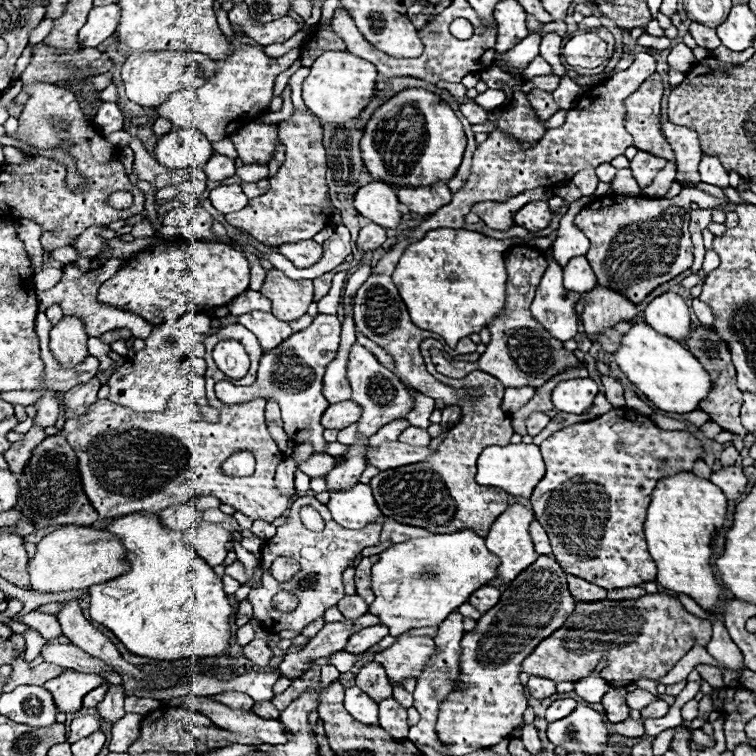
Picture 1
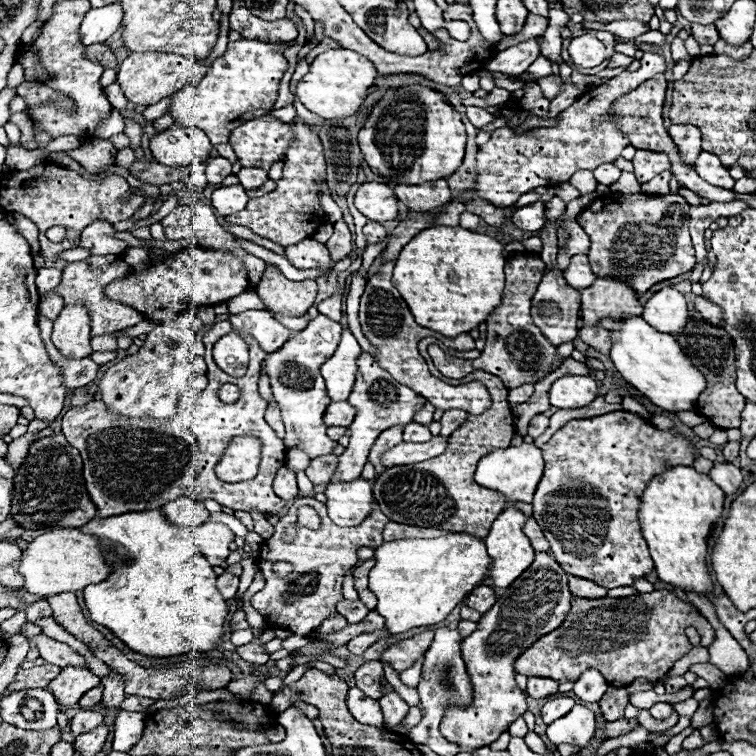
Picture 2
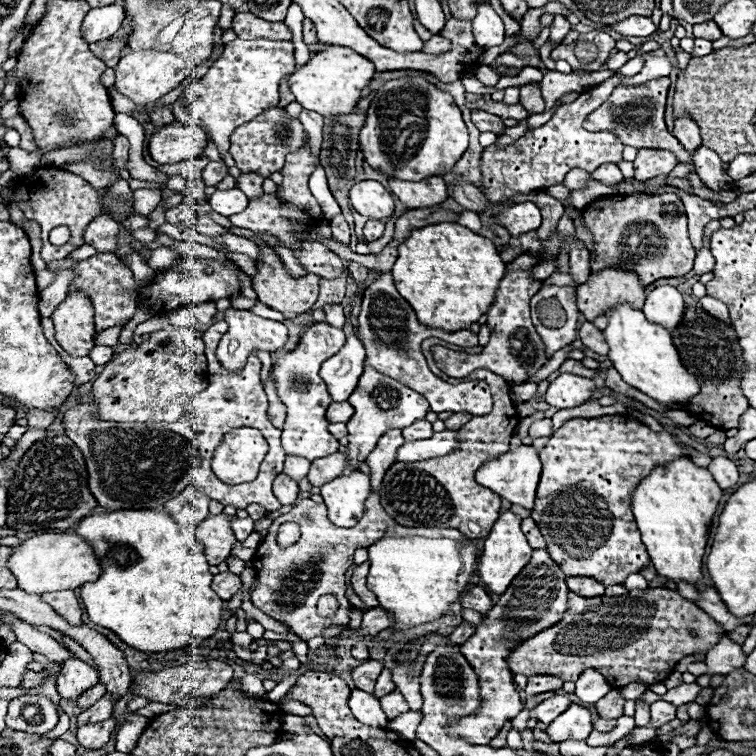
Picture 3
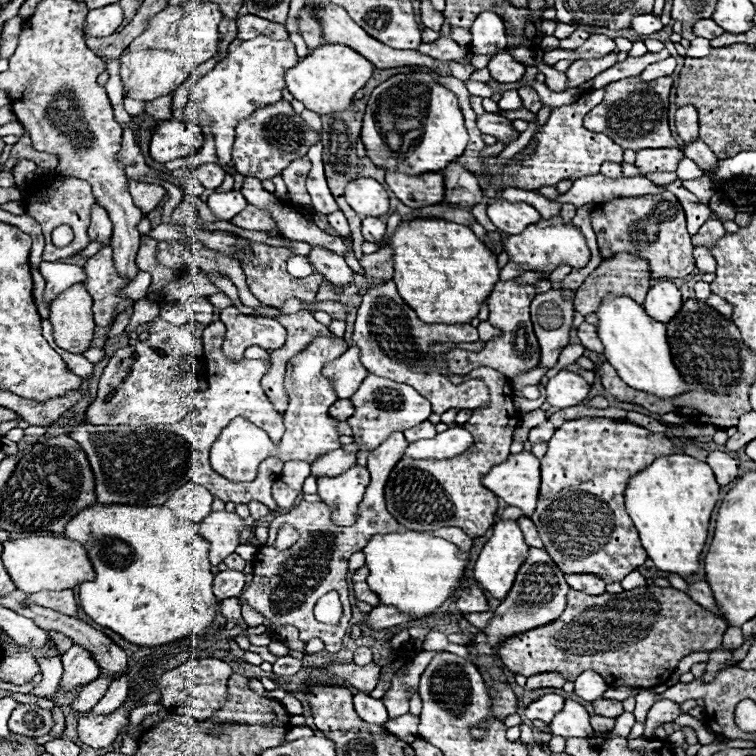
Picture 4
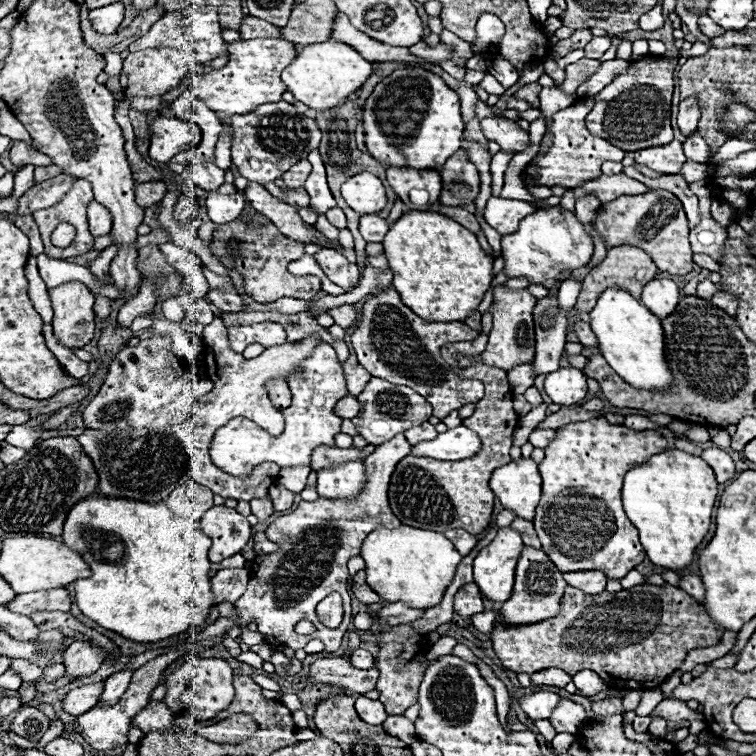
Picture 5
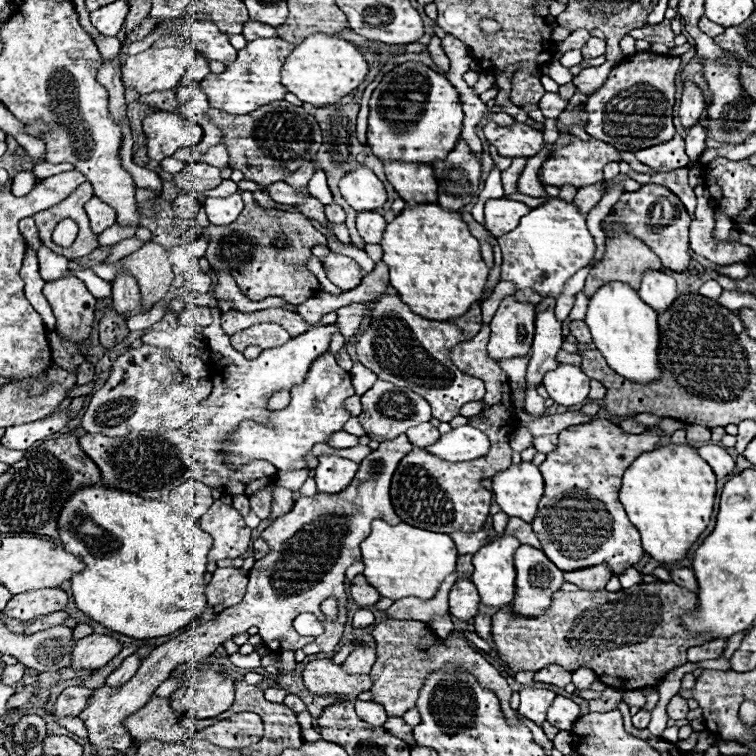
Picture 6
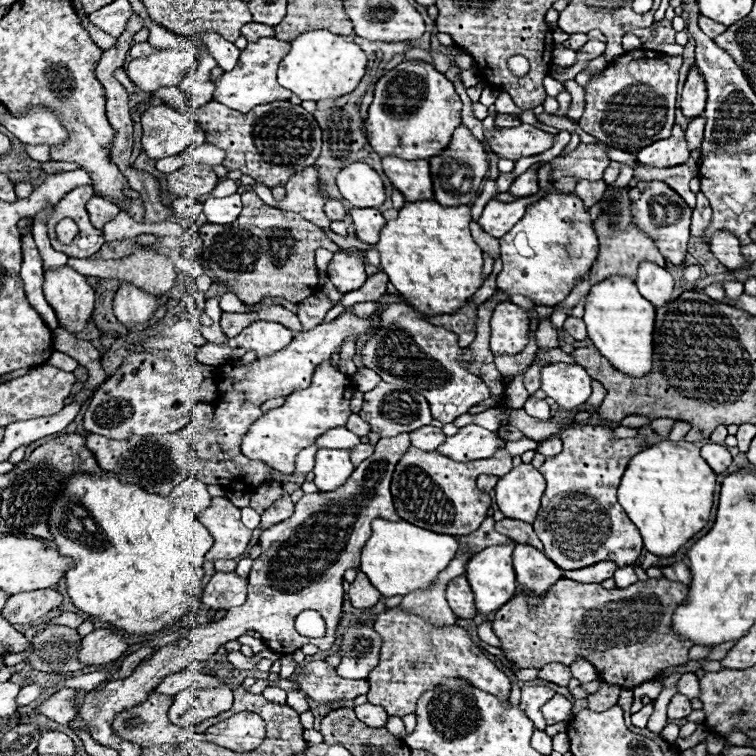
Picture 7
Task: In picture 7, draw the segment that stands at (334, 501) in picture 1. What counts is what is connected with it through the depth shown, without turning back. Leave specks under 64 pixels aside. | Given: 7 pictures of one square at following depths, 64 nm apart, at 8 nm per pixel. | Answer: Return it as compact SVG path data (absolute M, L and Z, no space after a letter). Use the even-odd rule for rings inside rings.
M320 448L316 452L314 484L318 486L318 490L330 492L332 488L338 488L348 480L348 476L354 470L354 466L350 462L350 452L352 450L354 448L336 448L336 450Z

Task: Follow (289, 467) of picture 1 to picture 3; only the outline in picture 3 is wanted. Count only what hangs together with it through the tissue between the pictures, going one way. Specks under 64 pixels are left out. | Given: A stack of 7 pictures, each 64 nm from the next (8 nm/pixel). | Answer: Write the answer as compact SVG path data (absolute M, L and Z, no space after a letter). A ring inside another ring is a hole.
M280 474L274 480L274 496L280 500L282 506L292 506L298 498L298 484L290 480L286 474Z

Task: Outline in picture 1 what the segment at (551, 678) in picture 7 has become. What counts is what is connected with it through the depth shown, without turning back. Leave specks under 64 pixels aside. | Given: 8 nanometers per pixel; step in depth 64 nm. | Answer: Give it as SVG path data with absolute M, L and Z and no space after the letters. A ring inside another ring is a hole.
M530 676L528 684L526 684L528 692L532 698L538 698L538 700L544 700L548 696L552 696L556 692L556 684L548 678L538 678L538 676Z

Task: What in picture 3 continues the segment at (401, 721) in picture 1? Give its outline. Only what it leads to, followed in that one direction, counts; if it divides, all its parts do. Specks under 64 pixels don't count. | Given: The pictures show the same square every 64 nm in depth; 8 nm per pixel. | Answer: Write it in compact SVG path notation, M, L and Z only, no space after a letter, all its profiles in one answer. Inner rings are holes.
M398 688L394 692L390 692L390 694L386 694L380 702L382 702L382 708L384 708L388 720L392 720L392 718L396 718L396 716L400 716L400 714L404 714L404 712L410 710Z

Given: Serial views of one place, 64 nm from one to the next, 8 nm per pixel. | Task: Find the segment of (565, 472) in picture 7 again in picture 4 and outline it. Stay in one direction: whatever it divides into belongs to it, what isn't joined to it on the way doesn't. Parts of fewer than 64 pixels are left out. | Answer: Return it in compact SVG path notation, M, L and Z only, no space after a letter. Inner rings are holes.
M580 418L564 422L554 436L548 440L548 452L540 460L542 486L536 512L530 520L536 524L544 550L552 556L556 566L566 572L594 572L606 584L622 582L626 574L636 570L648 558L638 532L624 508L624 490L632 474L640 472L652 460L676 452L674 444L664 434L652 434L646 428L640 428L630 422L618 422L610 418Z

